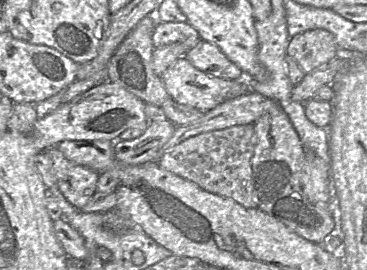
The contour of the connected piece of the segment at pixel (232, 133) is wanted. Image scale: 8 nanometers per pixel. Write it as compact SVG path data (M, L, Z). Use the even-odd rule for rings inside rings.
M254 124L236 125L189 137L166 151L158 164L208 192L231 198L246 208L258 208L259 199L251 167L253 153Z

